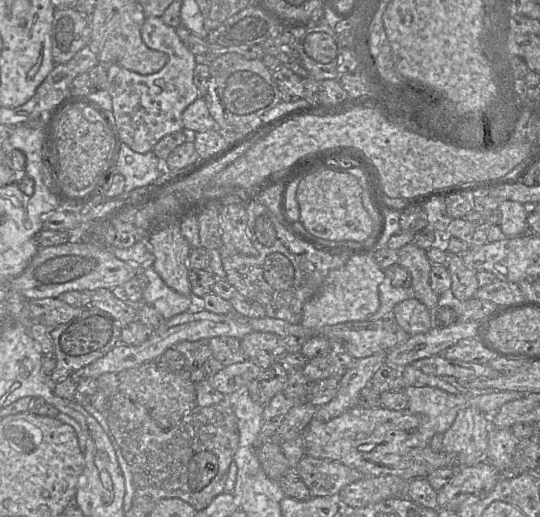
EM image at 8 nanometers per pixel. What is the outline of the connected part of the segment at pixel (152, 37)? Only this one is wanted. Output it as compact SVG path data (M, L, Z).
M148 17L141 28L145 45L168 56L164 68L151 75L140 75L120 67L108 66L108 88L112 99L112 115L122 143L144 154L152 151L164 136L184 129L182 114L187 106L199 98L194 84L196 56L183 44L176 29L166 25L160 17Z

